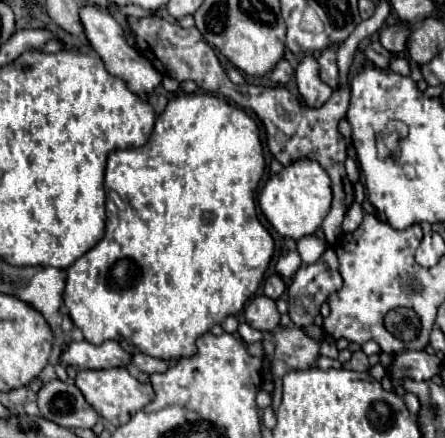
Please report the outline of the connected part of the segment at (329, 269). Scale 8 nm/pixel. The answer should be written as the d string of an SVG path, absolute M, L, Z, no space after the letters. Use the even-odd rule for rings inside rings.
M329 247L317 263L313 265L301 265L301 269L295 273L293 283L289 285L289 315L291 321L305 329L313 325L313 319L319 315L319 307L327 297L343 287L343 279L339 275L339 261Z

